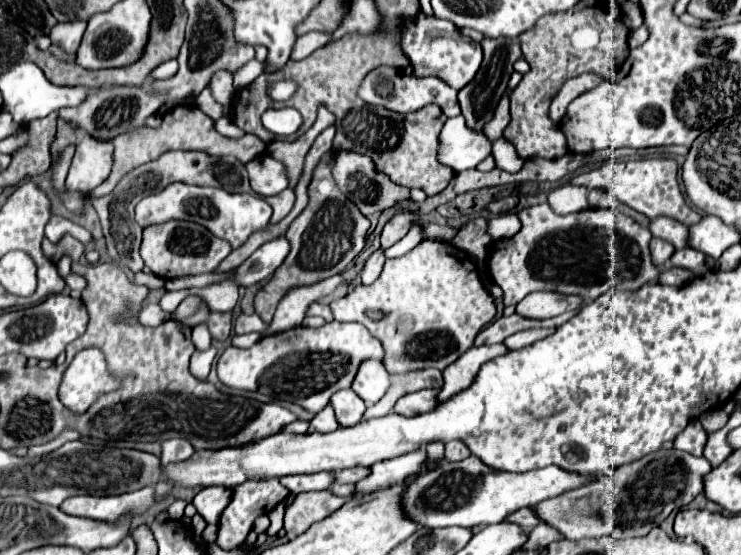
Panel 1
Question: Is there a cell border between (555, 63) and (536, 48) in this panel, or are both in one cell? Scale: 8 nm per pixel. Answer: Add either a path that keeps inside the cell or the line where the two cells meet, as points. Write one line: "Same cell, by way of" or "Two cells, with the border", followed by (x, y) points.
Same cell, by way of (545, 56)

